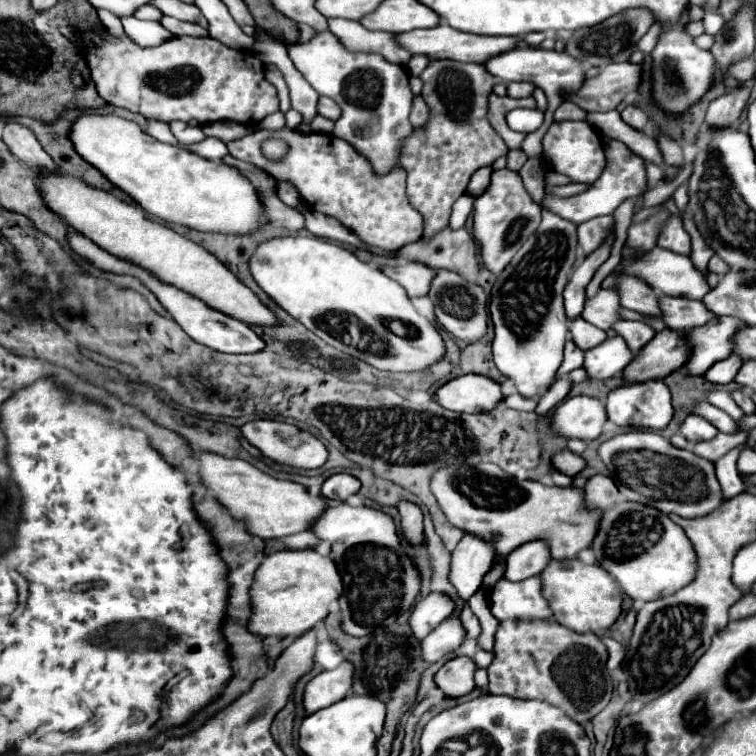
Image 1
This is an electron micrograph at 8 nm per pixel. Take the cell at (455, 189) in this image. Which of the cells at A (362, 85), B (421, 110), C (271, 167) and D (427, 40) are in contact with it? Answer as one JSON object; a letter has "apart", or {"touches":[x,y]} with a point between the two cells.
{"A":{"touches":[403,148]},"B":{"touches":[429,113]},"C":{"touches":[410,203]},"D":{"touches":[456,60]}}

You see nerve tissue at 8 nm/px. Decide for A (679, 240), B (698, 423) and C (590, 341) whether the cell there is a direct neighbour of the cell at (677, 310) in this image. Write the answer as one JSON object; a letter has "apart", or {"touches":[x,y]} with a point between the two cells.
{"A":"apart","B":"apart","C":"apart"}

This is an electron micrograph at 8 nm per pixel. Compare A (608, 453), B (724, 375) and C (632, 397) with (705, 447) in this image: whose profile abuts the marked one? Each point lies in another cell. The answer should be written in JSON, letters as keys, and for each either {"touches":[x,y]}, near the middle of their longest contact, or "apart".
{"A":{"touches":[701,456]},"B":"apart","C":"apart"}

